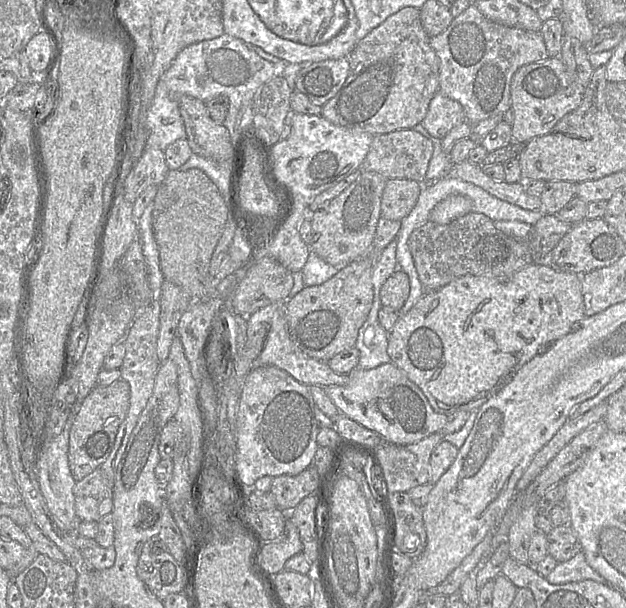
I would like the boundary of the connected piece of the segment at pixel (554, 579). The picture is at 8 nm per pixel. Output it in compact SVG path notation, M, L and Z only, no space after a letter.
M582 551L566 562L559 562L546 579L554 585L583 580L593 580L609 585L609 582L587 563Z

